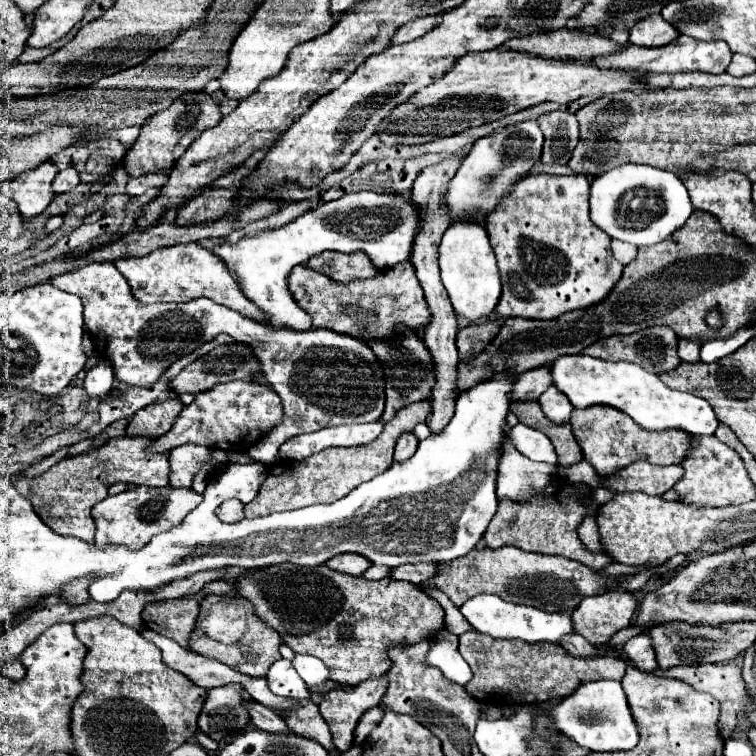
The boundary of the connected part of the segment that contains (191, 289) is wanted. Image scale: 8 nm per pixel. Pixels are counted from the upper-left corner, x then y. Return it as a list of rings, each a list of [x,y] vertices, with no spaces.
[[[175,244],[167,248],[157,248],[155,252],[147,256],[127,256],[115,260],[115,266],[119,272],[127,278],[131,292],[137,300],[143,300],[145,304],[151,302],[187,302],[195,298],[211,298],[217,304],[223,304],[227,308],[237,310],[241,316],[247,316],[255,322],[263,324],[263,312],[251,304],[251,300],[245,298],[245,294],[239,290],[235,278],[223,264],[219,256],[215,256],[211,250],[203,248],[201,244]]]

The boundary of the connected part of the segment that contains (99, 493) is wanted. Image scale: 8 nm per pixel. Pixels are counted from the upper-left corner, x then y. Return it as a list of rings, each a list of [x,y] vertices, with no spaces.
[[[117,436],[107,440],[103,446],[91,452],[69,456],[53,464],[47,472],[27,478],[13,476],[13,486],[21,492],[35,508],[39,518],[57,534],[77,536],[91,542],[95,536],[95,522],[91,518],[91,508],[107,498],[107,488],[115,482],[125,482],[133,486],[167,486],[169,458],[167,454],[151,454],[149,446],[155,438],[147,436]]]

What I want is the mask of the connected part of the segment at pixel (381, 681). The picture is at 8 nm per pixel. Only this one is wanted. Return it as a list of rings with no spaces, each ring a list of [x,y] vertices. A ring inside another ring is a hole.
[[[387,676],[365,680],[353,690],[335,688],[327,692],[327,696],[319,702],[321,716],[331,728],[331,736],[340,752],[346,752],[353,744],[353,730],[357,720],[365,710],[377,706],[387,690]]]

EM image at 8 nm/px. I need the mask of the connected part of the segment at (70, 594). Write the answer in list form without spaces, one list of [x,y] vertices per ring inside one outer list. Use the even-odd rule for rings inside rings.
[[[75,580],[73,584],[67,586],[63,602],[67,604],[85,604],[89,602],[89,594],[87,594],[87,580]]]

